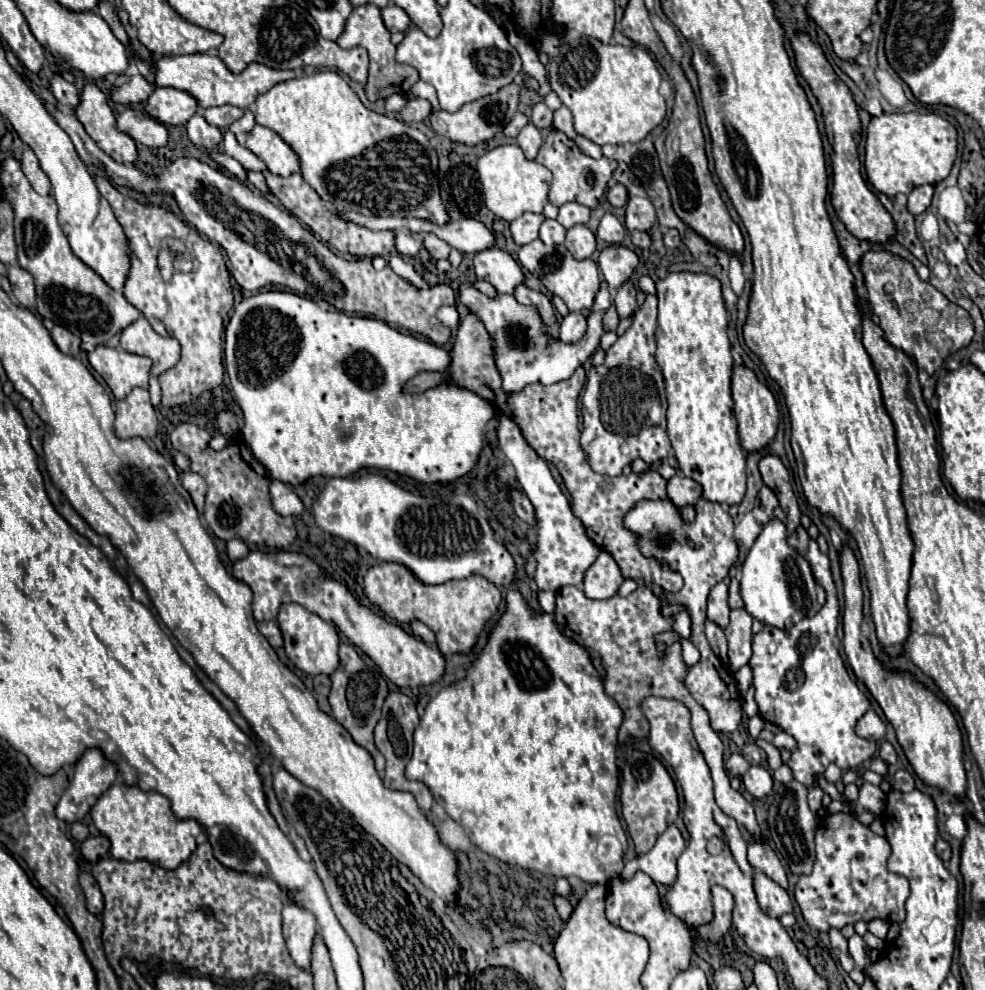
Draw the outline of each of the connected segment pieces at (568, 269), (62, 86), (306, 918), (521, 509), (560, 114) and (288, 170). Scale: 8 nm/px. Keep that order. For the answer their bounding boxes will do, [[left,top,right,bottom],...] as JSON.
[[518,240,600,312],[50,74,80,112],[282,904,318,972],[510,490,536,526],[554,106,576,140],[246,126,300,176]]

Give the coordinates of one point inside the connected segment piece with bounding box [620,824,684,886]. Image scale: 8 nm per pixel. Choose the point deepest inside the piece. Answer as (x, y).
(660, 863)

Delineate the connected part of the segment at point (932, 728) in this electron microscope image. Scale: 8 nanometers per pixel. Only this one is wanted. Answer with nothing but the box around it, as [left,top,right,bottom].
[840,548,968,800]

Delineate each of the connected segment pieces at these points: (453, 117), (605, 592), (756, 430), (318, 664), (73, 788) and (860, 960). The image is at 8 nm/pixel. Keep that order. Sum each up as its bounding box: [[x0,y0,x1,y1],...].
[[430,84,520,146],[582,552,624,600],[732,366,778,452],[278,604,340,674],[56,748,118,822],[848,934,871,968]]

